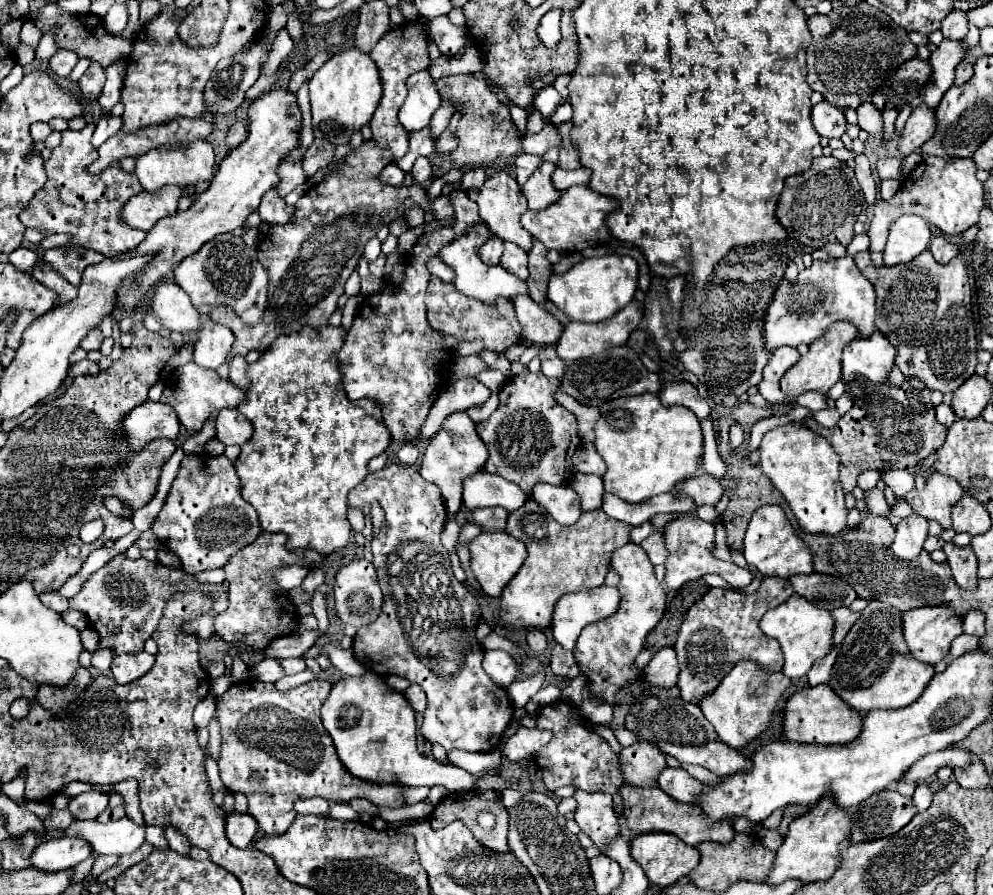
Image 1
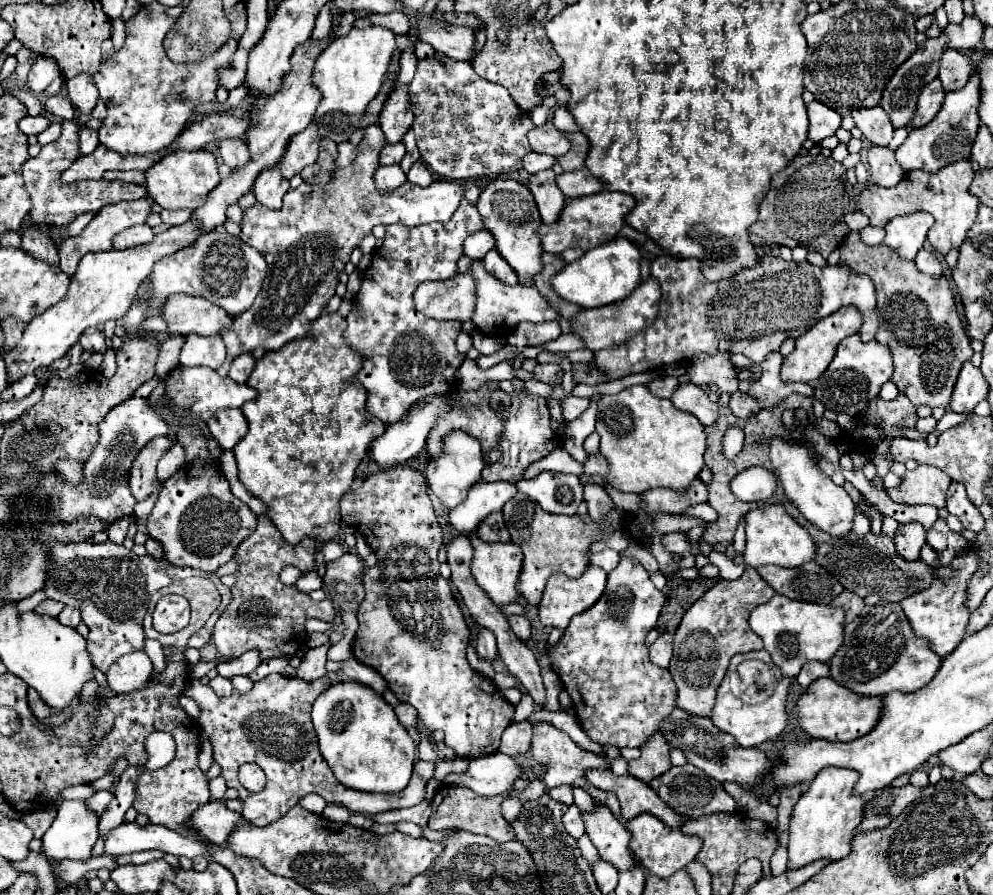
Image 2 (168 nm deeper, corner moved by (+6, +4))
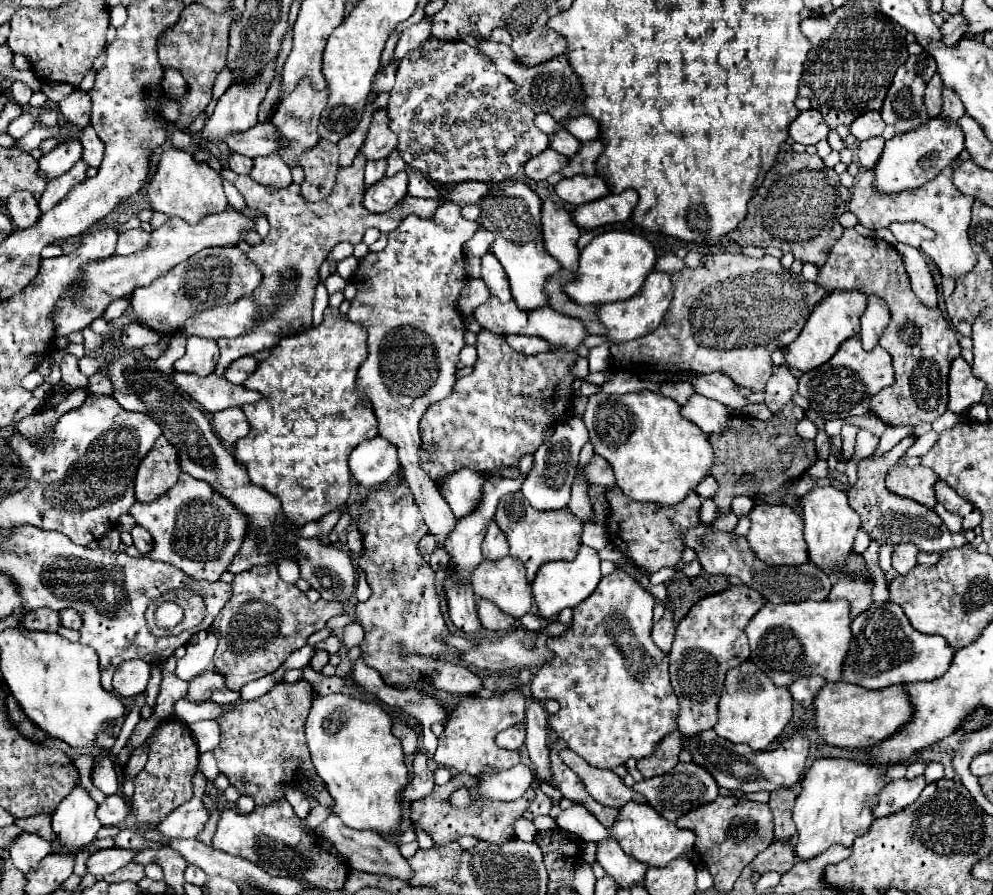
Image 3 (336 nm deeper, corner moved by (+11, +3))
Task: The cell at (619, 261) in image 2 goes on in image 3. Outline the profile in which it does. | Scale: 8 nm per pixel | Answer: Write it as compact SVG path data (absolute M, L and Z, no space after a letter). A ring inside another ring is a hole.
M607 231L597 235L579 257L579 275L575 281L567 283L565 293L579 305L593 303L613 303L633 297L645 283L647 275L657 263L657 251L649 239L629 231Z

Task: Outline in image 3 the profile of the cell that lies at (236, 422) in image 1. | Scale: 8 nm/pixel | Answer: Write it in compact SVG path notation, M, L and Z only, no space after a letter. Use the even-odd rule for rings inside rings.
M239 407L223 409L213 415L213 429L221 441L235 443L237 439L245 437L249 433L249 421Z

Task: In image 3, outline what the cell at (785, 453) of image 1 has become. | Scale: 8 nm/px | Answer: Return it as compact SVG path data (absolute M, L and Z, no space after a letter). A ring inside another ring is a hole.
M831 485L811 489L803 497L803 519L809 561L815 567L821 567L825 573L837 575L841 571L841 563L845 563L845 555L849 555L853 549L853 541L861 525L859 515L847 503L847 495Z

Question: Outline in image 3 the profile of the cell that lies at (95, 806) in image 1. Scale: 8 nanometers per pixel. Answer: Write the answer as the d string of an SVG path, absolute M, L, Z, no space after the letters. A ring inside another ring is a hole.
M109 795L105 799L105 803L99 805L97 817L99 817L103 827L117 827L117 825L121 825L127 819L129 811L131 811L131 807L129 807L129 803L123 797Z

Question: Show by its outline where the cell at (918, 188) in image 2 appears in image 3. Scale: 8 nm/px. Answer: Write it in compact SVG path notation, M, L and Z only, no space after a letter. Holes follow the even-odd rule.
M945 167L945 171L941 171L941 175L933 177L923 187L885 195L885 193L873 191L873 173L863 171L857 175L857 181L851 189L849 211L857 215L857 219L863 227L869 227L873 231L889 227L895 221L919 221L919 223L927 225L929 229L933 229L937 233L937 237L933 241L923 241L921 250L939 267L941 277L959 279L977 265L977 255L973 253L971 243L969 243L971 205L975 199L963 197L955 189L951 177L953 177L953 167Z

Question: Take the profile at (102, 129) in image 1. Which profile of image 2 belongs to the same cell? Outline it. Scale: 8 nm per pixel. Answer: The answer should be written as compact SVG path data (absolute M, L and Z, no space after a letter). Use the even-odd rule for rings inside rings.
M88 126L80 128L80 152L88 154L98 146L98 130L92 130Z

